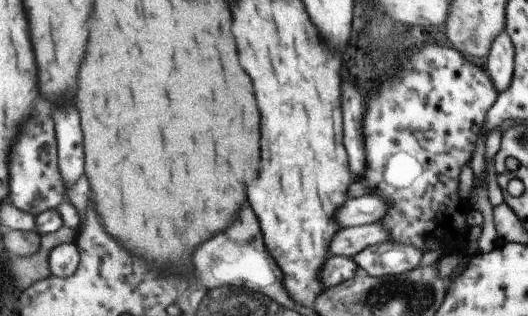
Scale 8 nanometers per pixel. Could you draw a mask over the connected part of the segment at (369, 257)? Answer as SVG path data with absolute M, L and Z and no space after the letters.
M383 242L358 251L351 257L351 261L368 276L378 278L416 268L421 255L413 246Z

